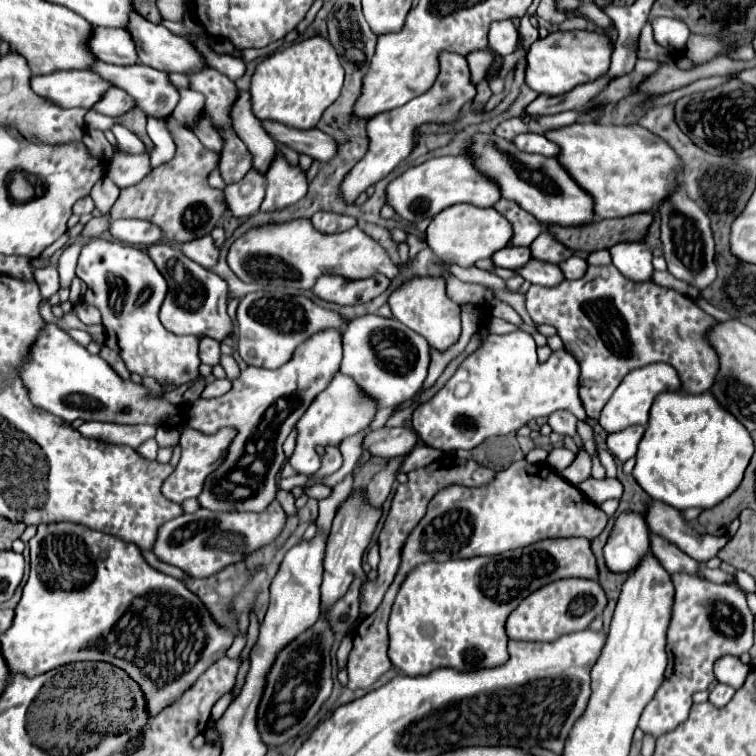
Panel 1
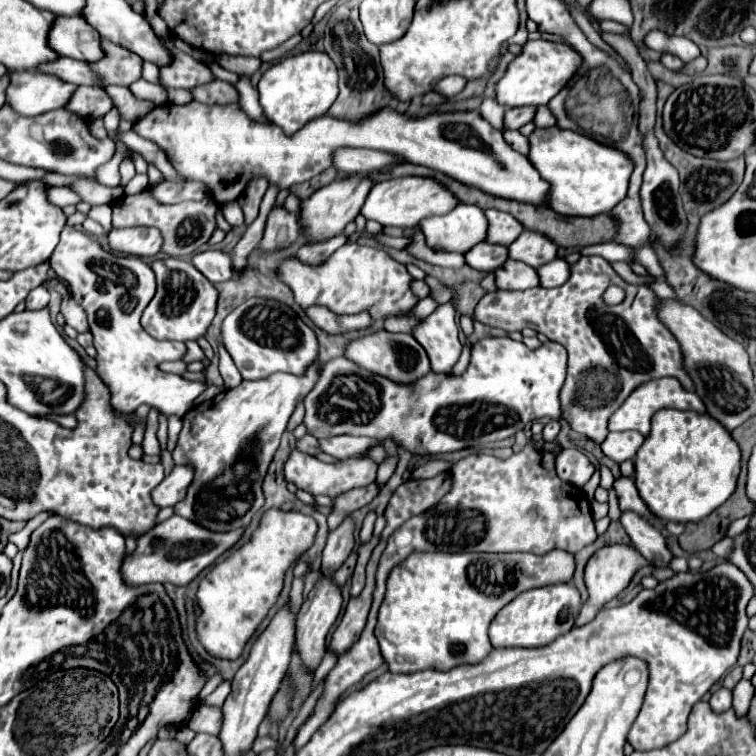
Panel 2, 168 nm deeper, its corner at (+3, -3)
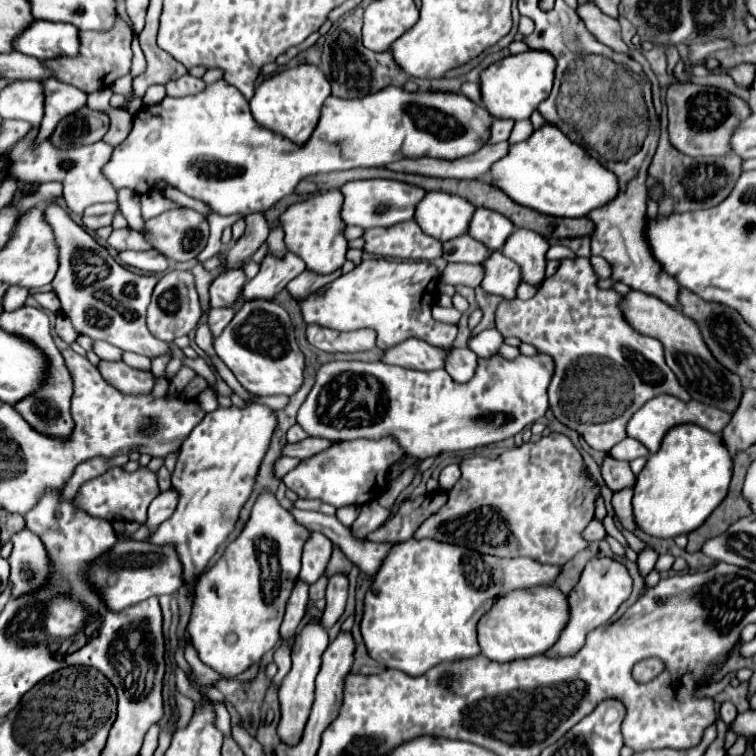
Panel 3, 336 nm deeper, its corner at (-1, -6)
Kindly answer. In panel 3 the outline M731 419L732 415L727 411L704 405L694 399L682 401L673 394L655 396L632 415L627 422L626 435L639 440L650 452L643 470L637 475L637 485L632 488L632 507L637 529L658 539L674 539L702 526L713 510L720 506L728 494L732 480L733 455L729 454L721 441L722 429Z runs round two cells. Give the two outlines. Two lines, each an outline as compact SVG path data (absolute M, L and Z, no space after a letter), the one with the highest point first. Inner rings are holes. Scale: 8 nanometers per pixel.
M659 394L654 398L645 402L635 414L632 415L625 429L627 437L639 440L641 444L646 446L650 455L655 454L660 449L660 444L666 435L666 432L673 426L685 423L696 424L699 427L710 430L712 433L721 433L722 429L731 422L732 415L727 411L722 411L714 406L704 405L703 402L691 399L682 401L673 394Z
M685 423L673 426L666 432L655 454L647 457L643 470L637 475L634 485L632 507L637 529L650 536L660 538L680 537L702 526L713 510L716 510L728 494L730 480L732 480L733 455L725 449L721 441L721 433L712 433L710 430L696 424Z

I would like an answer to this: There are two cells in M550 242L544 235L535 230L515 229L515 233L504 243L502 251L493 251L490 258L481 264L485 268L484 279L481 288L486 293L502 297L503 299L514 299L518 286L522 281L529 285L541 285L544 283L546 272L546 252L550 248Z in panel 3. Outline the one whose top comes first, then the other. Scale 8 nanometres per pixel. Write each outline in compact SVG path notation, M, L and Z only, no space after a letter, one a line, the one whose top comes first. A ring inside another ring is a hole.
M515 229L501 252L520 266L524 282L540 286L545 279L546 252L550 245L549 240L535 230Z
M493 251L490 258L481 264L485 268L481 288L486 293L514 299L518 286L523 281L521 268L512 260L506 258L501 251Z

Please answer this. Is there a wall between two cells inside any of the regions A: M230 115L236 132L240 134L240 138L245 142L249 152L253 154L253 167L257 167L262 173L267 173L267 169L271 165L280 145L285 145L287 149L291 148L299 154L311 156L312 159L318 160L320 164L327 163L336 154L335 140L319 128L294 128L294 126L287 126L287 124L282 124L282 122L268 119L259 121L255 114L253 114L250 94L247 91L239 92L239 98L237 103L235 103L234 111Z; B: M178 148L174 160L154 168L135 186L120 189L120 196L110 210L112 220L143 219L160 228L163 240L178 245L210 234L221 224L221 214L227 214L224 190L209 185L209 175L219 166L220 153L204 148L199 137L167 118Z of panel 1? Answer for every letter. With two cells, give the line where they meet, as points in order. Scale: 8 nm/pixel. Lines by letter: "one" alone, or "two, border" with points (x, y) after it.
A: two, border (260, 121), (262, 129), (278, 146)
B: one

